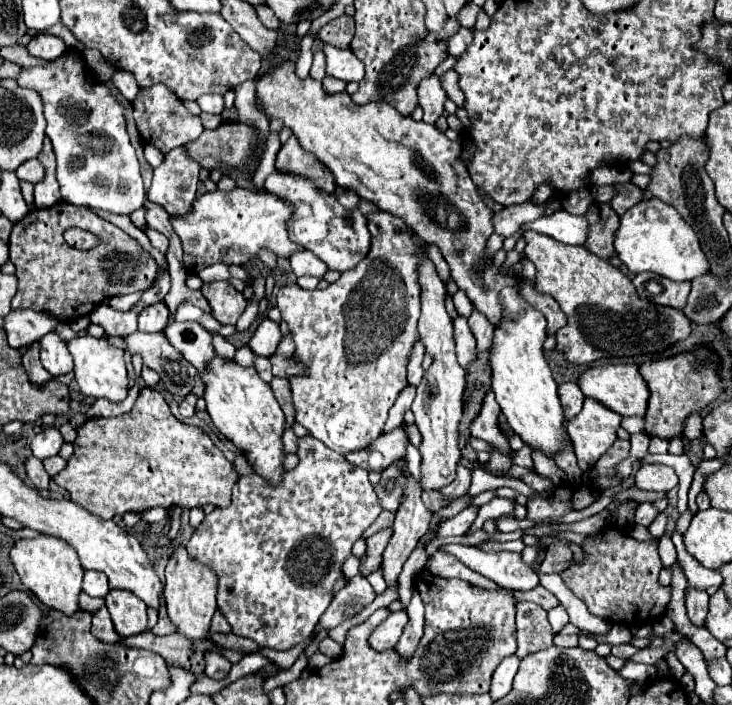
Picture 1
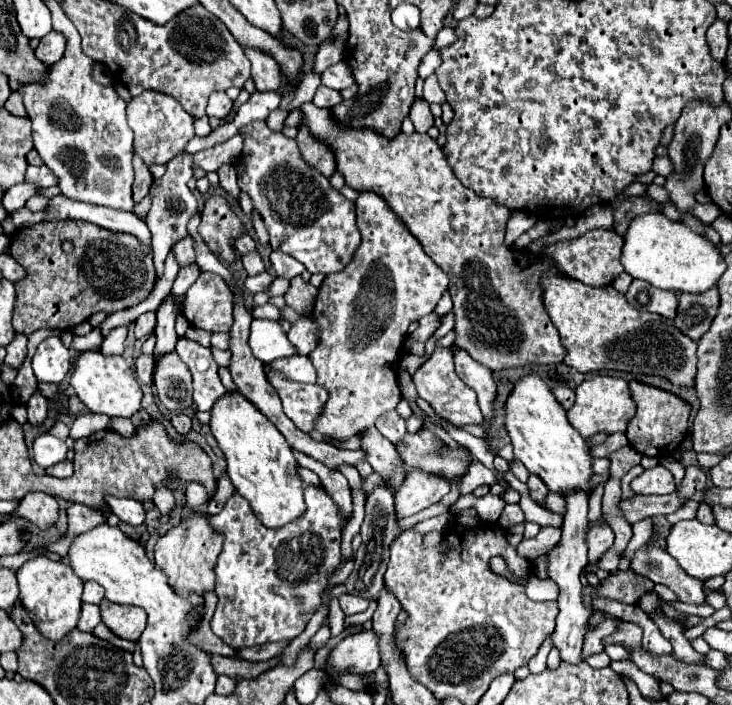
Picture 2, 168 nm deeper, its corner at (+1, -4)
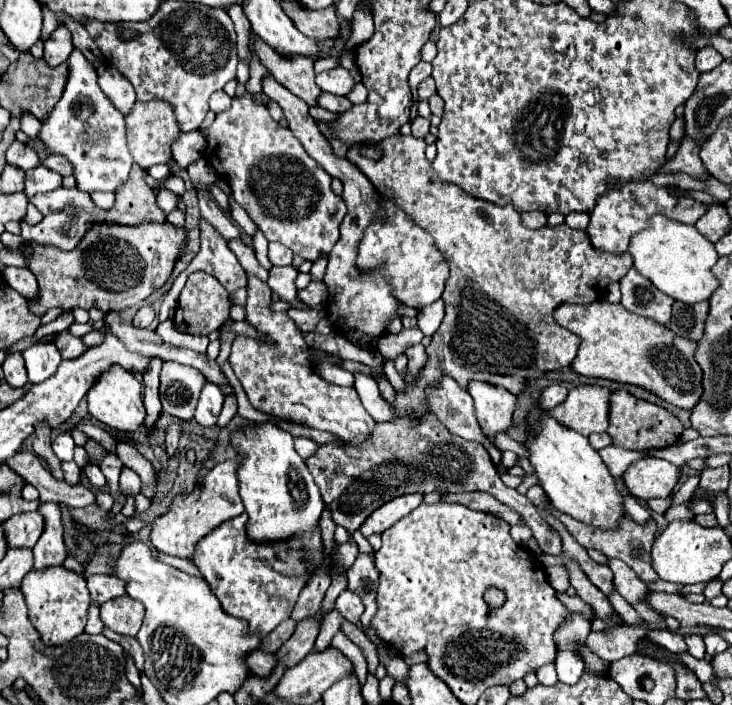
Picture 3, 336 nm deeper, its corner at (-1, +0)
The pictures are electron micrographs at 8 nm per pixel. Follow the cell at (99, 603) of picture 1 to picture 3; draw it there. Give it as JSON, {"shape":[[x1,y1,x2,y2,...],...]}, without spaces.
{"shape":[[95,603,89,607,89,621,87,621,85,631,87,631,87,633,93,633,93,635,97,635,97,633,103,631,103,621,101,621,101,617,99,617,99,607,97,607]]}

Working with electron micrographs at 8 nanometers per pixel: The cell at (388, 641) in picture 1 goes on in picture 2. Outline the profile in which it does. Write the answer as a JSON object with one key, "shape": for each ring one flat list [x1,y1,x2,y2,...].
{"shape":[[373,629,363,633,347,635,331,653,327,669,335,667,339,671,353,671,357,675,375,673,381,663,379,657,379,637]]}

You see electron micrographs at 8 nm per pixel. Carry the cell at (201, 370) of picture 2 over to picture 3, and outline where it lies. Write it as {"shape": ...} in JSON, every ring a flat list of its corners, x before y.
{"shape":[[207,383,203,387,203,393,201,393,201,399,197,403,197,411,195,411,195,421,203,427,213,427,217,423,217,417,221,413,221,407,223,407,223,393,219,391,217,385,213,383]]}

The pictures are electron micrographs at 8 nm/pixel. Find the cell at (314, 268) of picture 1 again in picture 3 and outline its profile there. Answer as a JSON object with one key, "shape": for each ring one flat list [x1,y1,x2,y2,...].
{"shape":[[269,243,269,259,273,265,291,265,293,253,285,245,279,243]]}

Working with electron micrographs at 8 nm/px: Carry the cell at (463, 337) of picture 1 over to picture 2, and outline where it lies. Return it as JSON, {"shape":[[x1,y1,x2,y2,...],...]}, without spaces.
{"shape":[[453,345,451,347,455,357,455,371,461,377,465,385,469,385,479,399,479,407,483,411,483,417,491,417,491,403,495,399,495,381,491,379,491,369,477,363,465,349]]}

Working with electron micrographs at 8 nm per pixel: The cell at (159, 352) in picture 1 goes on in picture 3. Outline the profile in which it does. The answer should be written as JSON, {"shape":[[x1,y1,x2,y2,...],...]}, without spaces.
{"shape":[[163,363,159,379,163,413,183,421,193,419,199,393,207,381,203,373,195,367,187,367,181,363]]}

